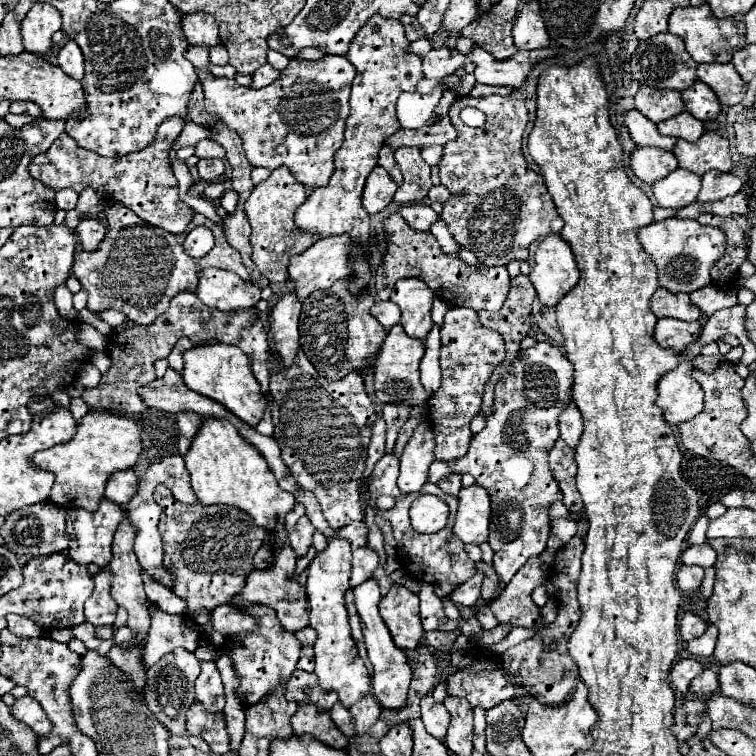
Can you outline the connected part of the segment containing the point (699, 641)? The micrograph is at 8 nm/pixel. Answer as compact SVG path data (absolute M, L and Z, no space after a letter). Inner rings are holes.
M709 624L709 628L703 632L703 636L695 638L689 642L689 652L693 656L711 656L713 650L715 650L715 644L717 644L717 628L713 624Z

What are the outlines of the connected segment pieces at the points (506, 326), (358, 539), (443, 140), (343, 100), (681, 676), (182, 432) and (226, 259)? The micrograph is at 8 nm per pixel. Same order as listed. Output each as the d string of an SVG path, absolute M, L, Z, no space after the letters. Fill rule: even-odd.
M519 274L519 276L511 280L509 296L507 296L507 300L505 300L503 310L499 310L499 312L481 310L481 312L479 312L481 324L487 326L487 328L497 330L497 332L503 336L505 350L507 350L505 360L493 370L493 376L491 376L489 382L485 384L485 408L491 408L489 402L493 402L493 388L495 388L495 384L499 382L499 378L501 378L501 374L507 370L507 366L517 358L517 354L519 354L519 344L521 344L521 340L527 336L527 332L531 330L531 302L533 302L533 298L535 298L535 288L531 286L529 276Z
M363 520L361 522L351 522L343 530L337 530L337 536L351 540L352 550L367 546L367 524Z
M447 90L445 96L441 98L441 102L437 104L437 108L433 110L433 116L415 130L399 130L395 132L391 138L385 140L385 146L389 146L391 150L403 148L403 146L413 146L413 148L423 148L423 146L445 146L447 142L455 140L457 132L449 120L449 108L451 104L457 100L453 90Z
M331 54L317 62L305 62L305 60L293 58L289 66L281 70L279 78L263 90L251 90L251 88L239 86L235 80L217 78L211 72L201 68L197 68L195 72L203 84L205 110L209 114L219 116L227 128L235 130L243 138L243 146L251 166L263 166L269 170L287 166L291 174L297 178L297 182L307 188L319 188L329 184L329 178L335 170L333 156L343 142L345 120L349 116L349 94L355 78L355 66L347 58L331 56Z
M685 658L685 660L679 660L673 668L671 668L671 684L675 690L687 694L689 690L689 684L695 676L699 676L703 672L703 664L693 660L693 658Z
M179 412L177 416L177 426L179 426L179 454L185 456L189 450L189 442L197 434L201 426L201 418L195 412Z
M195 214L195 218L191 220L191 226L195 228L199 224L211 228L213 234L215 234L215 246L207 254L207 256L215 256L215 268L227 268L229 272L237 272L237 276L241 276L243 280L249 280L249 274L245 272L245 266L243 266L243 262L239 258L239 252L229 246L229 242L225 240L225 234L221 230L221 226L217 226L215 222L211 222L209 218L205 218L201 214Z

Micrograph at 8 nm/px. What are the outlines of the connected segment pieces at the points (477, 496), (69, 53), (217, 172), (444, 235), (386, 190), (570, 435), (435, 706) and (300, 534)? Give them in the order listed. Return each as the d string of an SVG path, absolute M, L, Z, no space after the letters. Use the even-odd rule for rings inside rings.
M473 484L461 488L457 498L459 498L459 510L453 526L455 536L459 536L465 544L485 542L491 518L491 502L487 490Z
M69 40L69 42L59 50L57 62L59 62L59 68L61 68L67 76L71 76L71 78L75 78L75 80L81 80L81 78L83 78L83 54L81 54L79 46L77 46L73 40Z
M205 159L198 162L197 169L201 179L213 180L225 172L225 164L221 159Z
M439 218L439 222L435 222L435 224L431 226L431 234L437 238L437 242L439 242L447 252L451 252L451 254L459 252L459 244L457 244L457 242L453 240L453 236L449 234L445 220Z
M375 166L363 190L363 208L369 214L381 212L393 200L395 192L397 192L397 184L391 180L391 176L381 166Z
M573 400L567 404L567 408L559 416L559 432L561 432L561 438L571 448L575 448L579 444L579 438L583 432L583 420L581 420L581 412Z
M431 694L421 698L421 720L429 734L443 740L449 726L449 712L441 702L435 702Z
M305 516L305 518L301 518L301 520L295 524L295 528L289 532L291 548L297 552L297 556L299 556L299 558L301 558L301 556L305 556L305 554L309 552L313 532L315 532L315 528L313 528L313 524L311 524L311 520L309 520L307 516Z

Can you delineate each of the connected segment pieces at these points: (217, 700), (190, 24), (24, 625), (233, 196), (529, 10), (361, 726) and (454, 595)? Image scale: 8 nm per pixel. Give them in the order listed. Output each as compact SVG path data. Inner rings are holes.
M201 662L201 674L195 680L195 698L207 712L223 712L225 692L215 662Z
M205 12L183 14L181 28L183 28L183 36L193 46L217 46L221 42L217 22L211 14Z
M7 614L5 616L7 622L9 622L9 630L15 634L15 636L23 636L23 638L35 638L35 636L41 636L41 628L25 618L25 616L19 616L19 614Z
M227 190L227 192L223 194L223 198L219 200L219 204L231 214L231 212L235 210L235 206L237 206L237 200L239 200L239 194L237 194L235 190Z
M529 2L523 10L519 10L519 18L513 26L513 42L519 50L539 50L549 46L549 34L537 2Z
M373 694L363 696L359 702L355 702L351 708L351 714L355 716L355 732L361 736L365 734L379 718L381 714L381 706L379 702L373 698Z
M475 574L465 584L455 588L449 594L449 600L453 604L457 604L457 606L473 606L477 602L477 598L479 598L479 592L481 592L481 580L483 580L483 574Z

